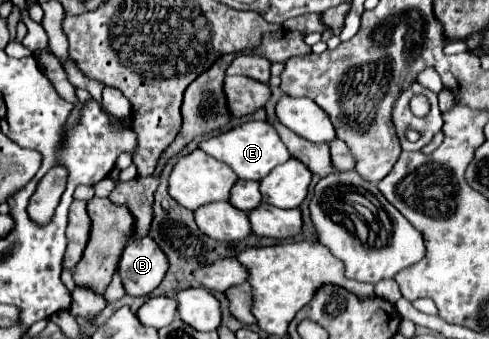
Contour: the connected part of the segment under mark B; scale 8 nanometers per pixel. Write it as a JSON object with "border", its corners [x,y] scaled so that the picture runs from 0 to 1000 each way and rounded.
{"border":[[[307,696],[282,702],[258,726],[241,808],[262,873],[303,873],[339,808],[339,755]]]}

